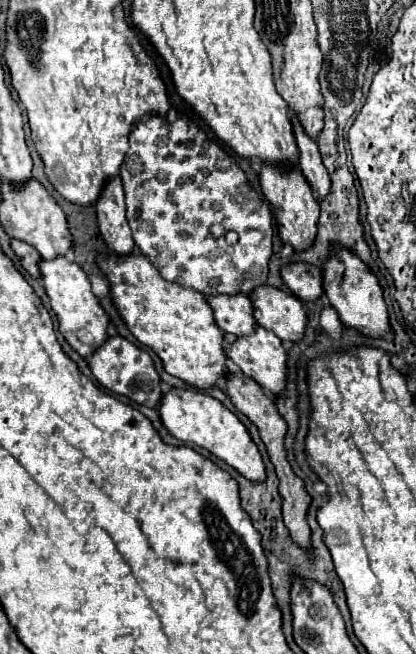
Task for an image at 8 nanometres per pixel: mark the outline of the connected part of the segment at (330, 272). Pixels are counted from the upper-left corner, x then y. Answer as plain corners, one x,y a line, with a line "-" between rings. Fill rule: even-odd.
337,250
323,268
323,290
329,304
337,310
341,322
355,328
359,334
375,340
393,340
393,330
389,324
387,306
383,300
383,290
375,274
349,250

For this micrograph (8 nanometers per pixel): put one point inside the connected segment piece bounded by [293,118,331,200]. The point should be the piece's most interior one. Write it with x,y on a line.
310,163

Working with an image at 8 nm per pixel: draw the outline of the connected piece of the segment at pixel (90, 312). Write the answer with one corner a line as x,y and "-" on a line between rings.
55,258
55,260
41,260
41,274
45,282
47,296
51,298
51,308
59,318
59,332
65,336
65,340
85,358
93,354
103,342
109,340
109,316
101,308
99,300
91,292
91,282
87,274
81,270
79,264
67,262
65,258

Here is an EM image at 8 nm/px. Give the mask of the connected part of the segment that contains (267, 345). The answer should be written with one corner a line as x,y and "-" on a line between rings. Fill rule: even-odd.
257,326
257,330
253,334
241,336
233,346
229,346
227,354
249,378
253,378
261,388
265,388
273,396
281,396
285,392
285,386
287,386
287,352
285,352
281,340
273,332

